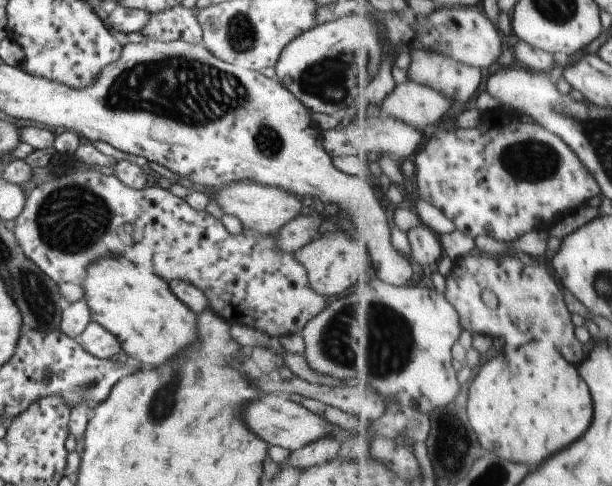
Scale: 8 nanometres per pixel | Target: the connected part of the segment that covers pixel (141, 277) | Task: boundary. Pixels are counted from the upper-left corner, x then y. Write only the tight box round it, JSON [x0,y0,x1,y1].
[78,255,196,366]

